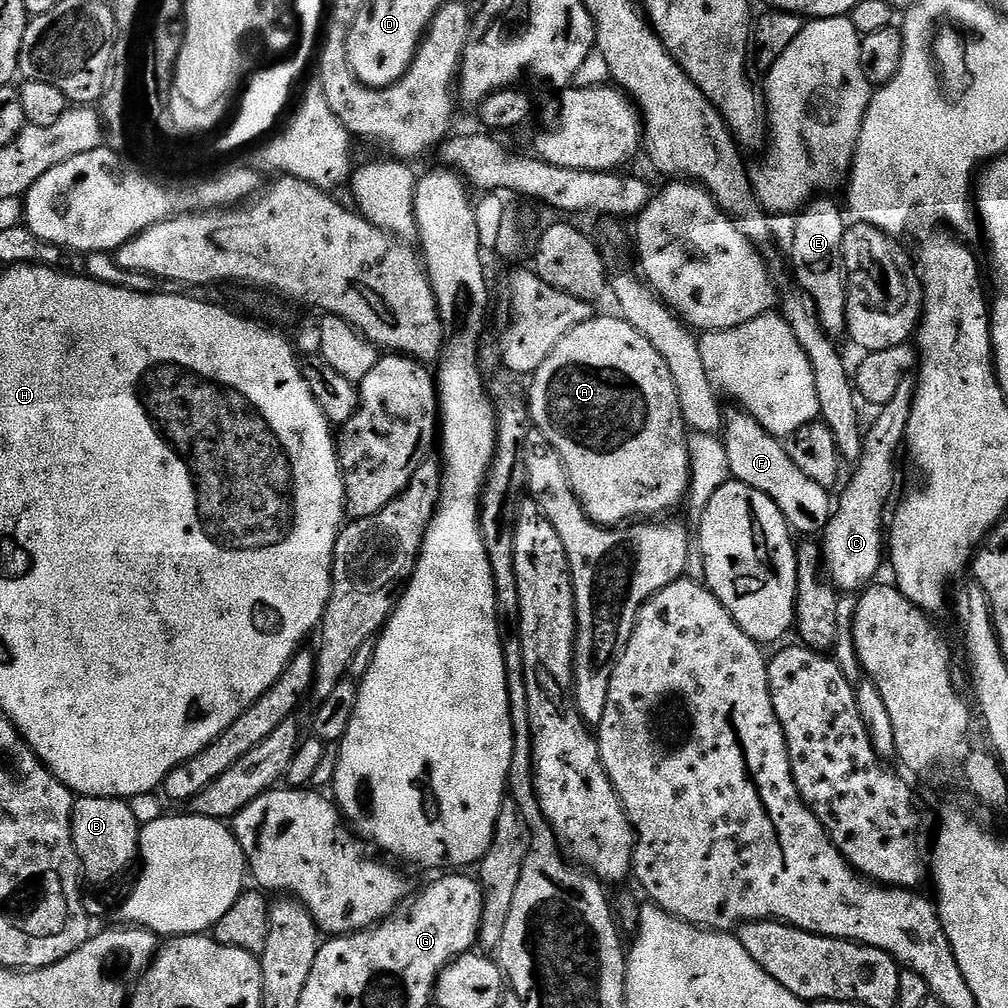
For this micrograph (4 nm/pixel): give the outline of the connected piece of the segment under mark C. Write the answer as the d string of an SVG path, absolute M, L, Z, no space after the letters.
M906 387L892 402L879 409L880 417L873 422L872 429L867 429L866 432L864 454L859 465L861 468L853 474L848 489L846 484L839 493L841 496L838 496L834 515L822 533L822 556L826 561L826 572L841 593L863 593L880 572L884 540L886 544L884 507L896 488L896 451L899 448L901 451L908 435L908 420L913 411L913 401L913 389Z

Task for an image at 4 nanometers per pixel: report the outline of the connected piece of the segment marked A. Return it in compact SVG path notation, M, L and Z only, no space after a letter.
M616 314L613 316L593 315L592 319L570 329L558 342L558 346L554 346L550 358L546 358L546 362L542 362L540 369L531 377L530 383L532 383L532 389L529 390L528 396L526 395L526 403L535 431L542 433L550 442L550 446L554 446L554 450L558 450L558 454L566 466L566 474L570 478L574 494L580 499L584 513L592 521L605 526L624 526L629 522L643 521L645 518L663 517L660 516L663 512L674 511L683 500L685 503L690 492L691 478L688 458L690 432L685 425L682 410L679 408L678 390L675 389L670 368L641 329L630 326L627 320Z

